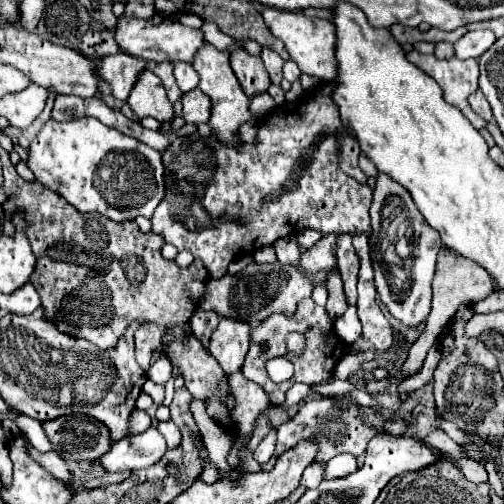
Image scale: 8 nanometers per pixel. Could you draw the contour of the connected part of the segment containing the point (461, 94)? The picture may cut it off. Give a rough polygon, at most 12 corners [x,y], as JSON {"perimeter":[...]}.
{"perimeter":[[410,51],[418,65],[444,91],[476,129],[486,121],[466,101],[478,89],[478,59]]}

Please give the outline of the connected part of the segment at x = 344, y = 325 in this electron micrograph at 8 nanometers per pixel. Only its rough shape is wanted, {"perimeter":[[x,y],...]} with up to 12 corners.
{"perimeter":[[356,309],[336,319],[334,333],[346,345],[354,345],[362,335]]}

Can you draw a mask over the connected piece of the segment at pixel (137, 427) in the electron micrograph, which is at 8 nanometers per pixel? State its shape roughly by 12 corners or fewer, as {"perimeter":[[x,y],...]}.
{"perimeter":[[134,409],[126,435],[142,433],[150,427],[146,411]]}

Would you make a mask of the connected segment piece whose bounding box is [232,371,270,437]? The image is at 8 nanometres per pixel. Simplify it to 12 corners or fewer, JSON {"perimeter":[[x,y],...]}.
{"perimeter":[[240,371],[232,375],[232,419],[250,437],[270,399]]}

